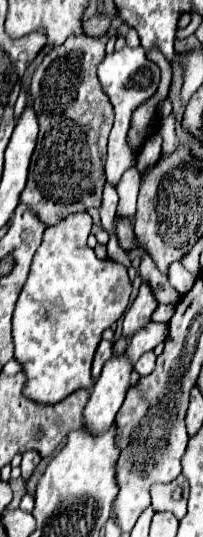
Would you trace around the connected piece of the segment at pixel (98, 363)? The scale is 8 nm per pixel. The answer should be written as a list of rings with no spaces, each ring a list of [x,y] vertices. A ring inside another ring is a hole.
[[[101,340],[99,348],[97,348],[97,352],[95,352],[95,360],[93,360],[93,380],[99,378],[105,360],[111,356],[111,350],[113,350],[113,344],[107,342],[107,340]]]

